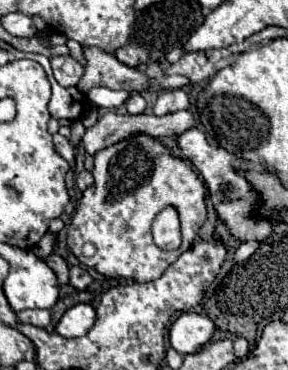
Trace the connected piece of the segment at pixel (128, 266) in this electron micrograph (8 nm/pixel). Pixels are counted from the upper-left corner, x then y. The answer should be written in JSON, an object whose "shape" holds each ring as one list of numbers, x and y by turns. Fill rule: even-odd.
{"shape":[[145,134,99,150,95,154,93,176,95,184,83,192,71,218,67,232,69,250,81,264,103,276,133,278,141,284,161,278,165,270,193,246,193,240,207,218,203,182,187,162,173,156,159,140],[165,206,173,206,181,220,183,244,173,252,161,250,151,238,151,222],[87,242,95,246,95,254,91,258,85,258,81,252]]}

